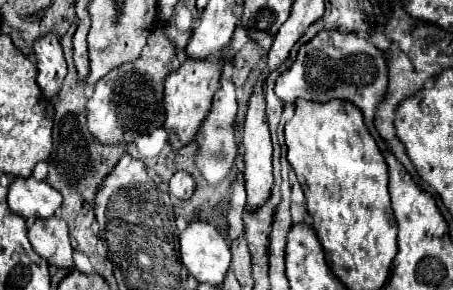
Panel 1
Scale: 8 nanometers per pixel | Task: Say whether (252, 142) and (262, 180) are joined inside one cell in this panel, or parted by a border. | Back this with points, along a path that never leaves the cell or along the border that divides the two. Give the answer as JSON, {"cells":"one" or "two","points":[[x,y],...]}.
{"cells":"one","points":[[252,161]]}

